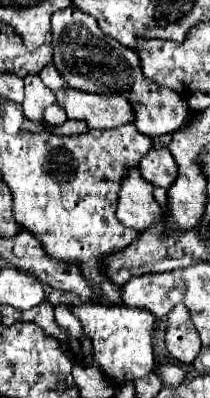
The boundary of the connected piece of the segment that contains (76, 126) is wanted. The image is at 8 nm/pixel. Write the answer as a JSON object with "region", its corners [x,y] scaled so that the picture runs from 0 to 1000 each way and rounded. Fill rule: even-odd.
{"region":[[[324,299],[295,314],[257,314],[238,324],[238,334],[257,339],[362,339],[362,334],[410,334],[410,329],[419,329],[410,304],[343,304],[343,299]]]}

